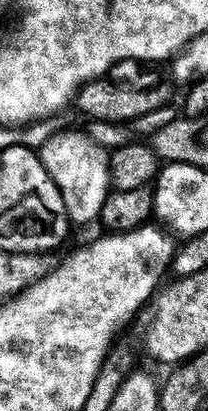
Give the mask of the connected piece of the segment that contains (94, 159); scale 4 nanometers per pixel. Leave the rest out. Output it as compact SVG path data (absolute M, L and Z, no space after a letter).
M56 134L44 147L39 147L38 153L46 172L62 192L69 219L77 222L80 228L95 223L101 217L112 185L108 171L109 151L84 134Z

